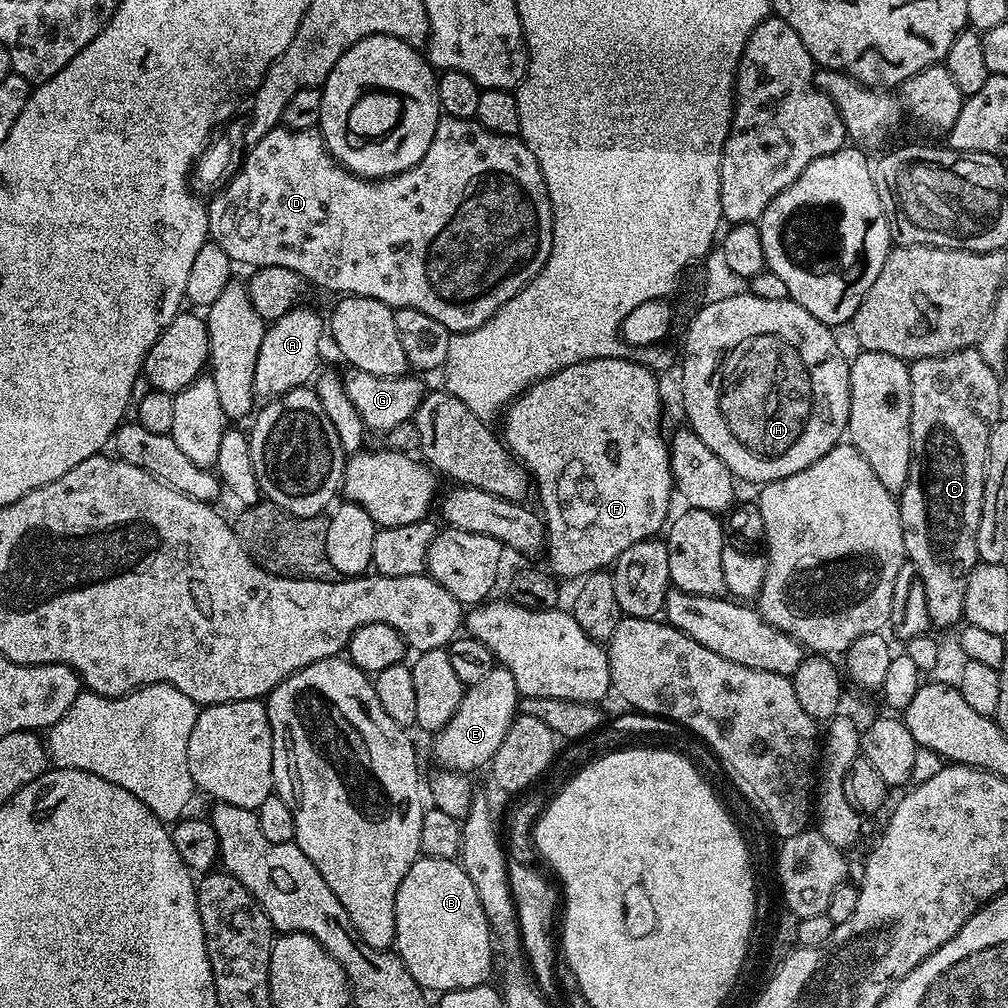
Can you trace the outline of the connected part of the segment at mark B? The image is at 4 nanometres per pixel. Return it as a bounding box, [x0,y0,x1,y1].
[394,858,493,994]

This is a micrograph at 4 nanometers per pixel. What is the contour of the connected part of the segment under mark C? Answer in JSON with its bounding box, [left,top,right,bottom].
[898,348,1000,629]

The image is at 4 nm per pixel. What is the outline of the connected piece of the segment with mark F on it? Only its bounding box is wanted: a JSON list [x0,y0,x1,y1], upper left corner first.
[502,356,674,578]

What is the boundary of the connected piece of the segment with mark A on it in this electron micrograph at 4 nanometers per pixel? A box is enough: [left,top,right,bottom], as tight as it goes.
[254,307,326,397]

